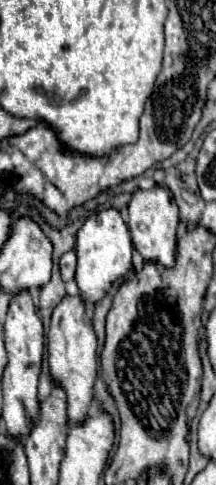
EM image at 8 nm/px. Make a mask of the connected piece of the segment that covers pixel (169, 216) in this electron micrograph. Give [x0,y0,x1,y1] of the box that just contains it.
[128,184,178,266]

